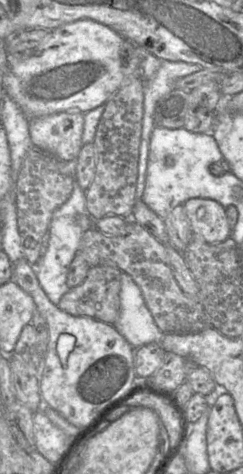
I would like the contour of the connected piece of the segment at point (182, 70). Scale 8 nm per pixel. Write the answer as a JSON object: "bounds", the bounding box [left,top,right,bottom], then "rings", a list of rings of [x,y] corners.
{"bounds":[136,60,201,200],"rings":[[[161,60],[154,76],[144,84],[144,114],[139,148],[136,200],[143,195],[148,167],[149,143],[154,124],[154,110],[157,102],[175,89],[175,82],[182,77],[196,73],[201,66],[182,61]]]}

